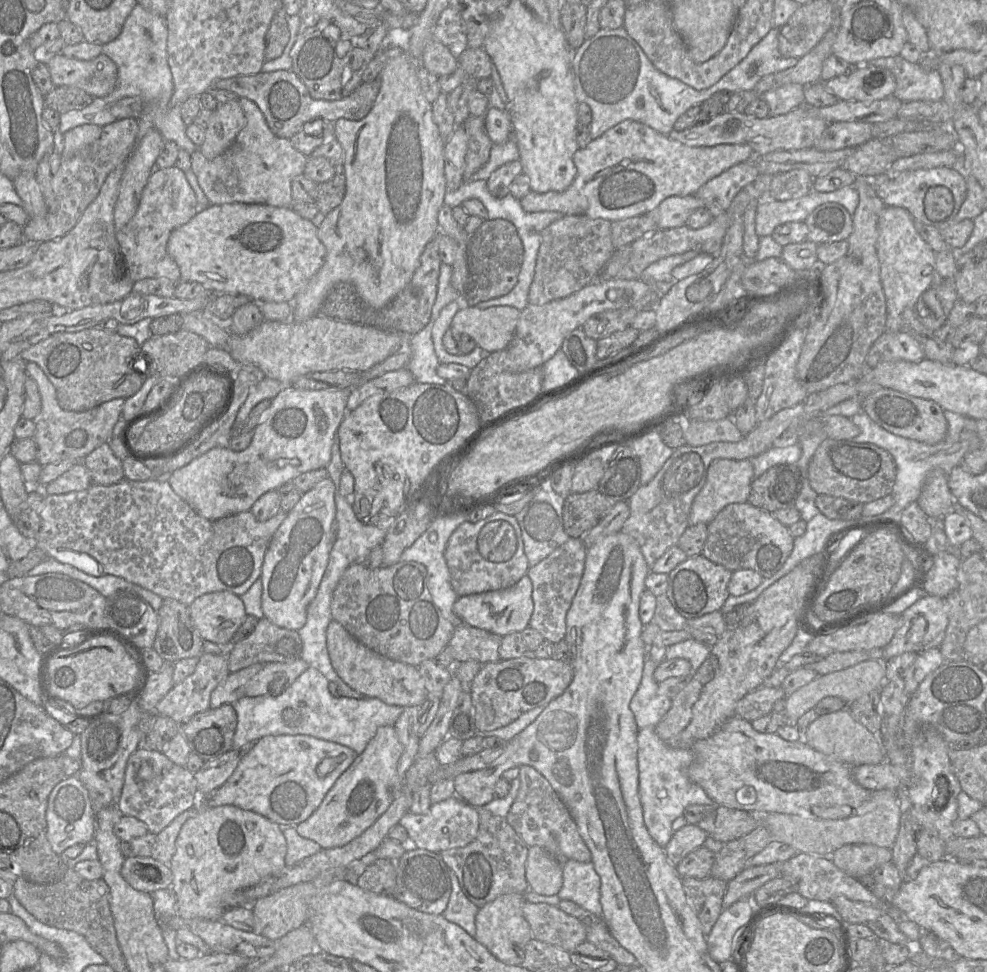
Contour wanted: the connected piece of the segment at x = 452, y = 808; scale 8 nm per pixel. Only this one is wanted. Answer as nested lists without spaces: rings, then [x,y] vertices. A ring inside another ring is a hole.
[[[455,795],[432,804],[426,814],[413,814],[409,811],[399,823],[408,831],[410,845],[416,847],[415,849],[440,853],[447,849],[464,847],[473,841],[478,832],[479,814],[477,808]]]

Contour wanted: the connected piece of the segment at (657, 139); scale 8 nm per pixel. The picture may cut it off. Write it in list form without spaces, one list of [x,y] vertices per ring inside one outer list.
[[[624,120],[592,139],[573,155],[577,174],[564,191],[530,191],[521,200],[526,212],[555,211],[563,215],[584,215],[610,222],[647,214],[670,196],[695,195],[710,179],[753,156],[747,144],[690,147],[651,127]]]

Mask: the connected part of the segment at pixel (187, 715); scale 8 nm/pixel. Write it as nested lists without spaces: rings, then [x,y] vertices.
[[[227,647],[226,654],[202,653],[195,671],[181,683],[174,685],[156,705],[156,716],[169,717],[181,725],[190,720],[194,715],[210,709],[212,691],[229,673]]]

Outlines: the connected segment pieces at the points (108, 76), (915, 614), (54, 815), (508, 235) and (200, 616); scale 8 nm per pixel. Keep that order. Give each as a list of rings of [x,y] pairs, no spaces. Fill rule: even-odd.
[[[62,53],[43,57],[54,86],[75,86],[93,98],[110,94],[116,86],[117,65],[103,53],[89,61],[68,58]]]
[[[924,595],[901,615],[902,625],[892,640],[883,648],[883,659],[888,661],[905,652],[920,653],[939,648],[948,626],[947,601]]]
[[[78,776],[66,777],[51,791],[46,810],[47,839],[60,855],[76,844],[94,843],[94,812],[87,789]]]
[[[485,219],[466,242],[468,279],[461,297],[469,306],[508,294],[516,285],[524,247],[515,225],[506,219]]]
[[[228,591],[211,592],[196,598],[189,605],[189,614],[200,636],[221,646],[231,644],[234,633],[247,616],[241,597]]]

